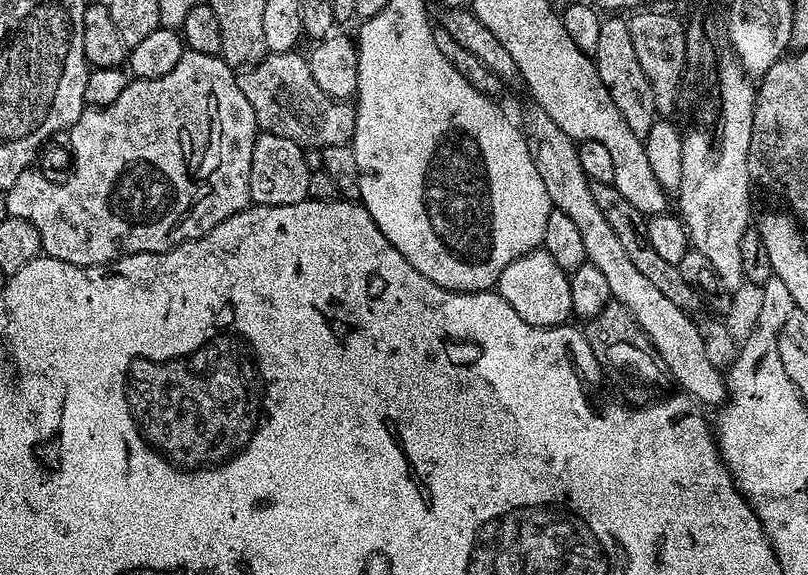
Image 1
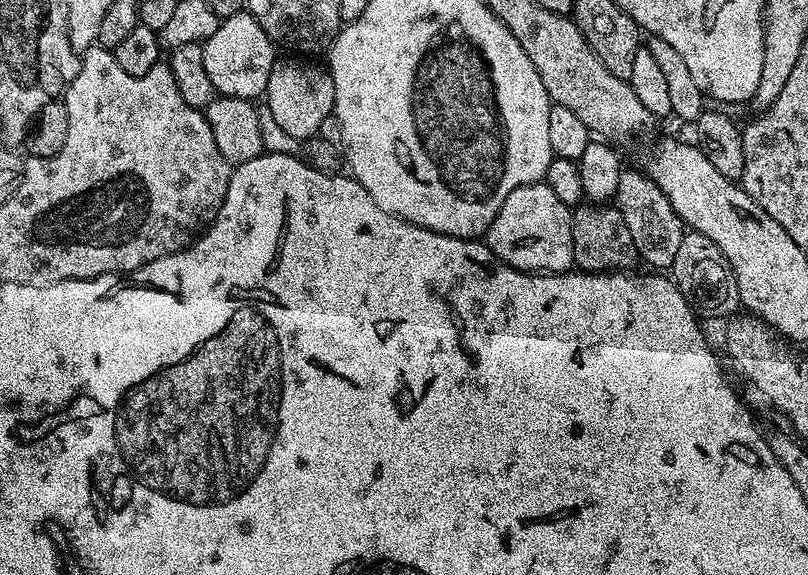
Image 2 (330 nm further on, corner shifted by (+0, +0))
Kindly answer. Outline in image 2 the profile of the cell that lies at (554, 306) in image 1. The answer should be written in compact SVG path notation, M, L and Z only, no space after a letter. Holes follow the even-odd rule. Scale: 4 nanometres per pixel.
M543 182L518 186L506 194L506 202L498 210L486 233L488 249L497 260L517 268L519 272L555 274L573 267L573 209L558 199L558 194Z

